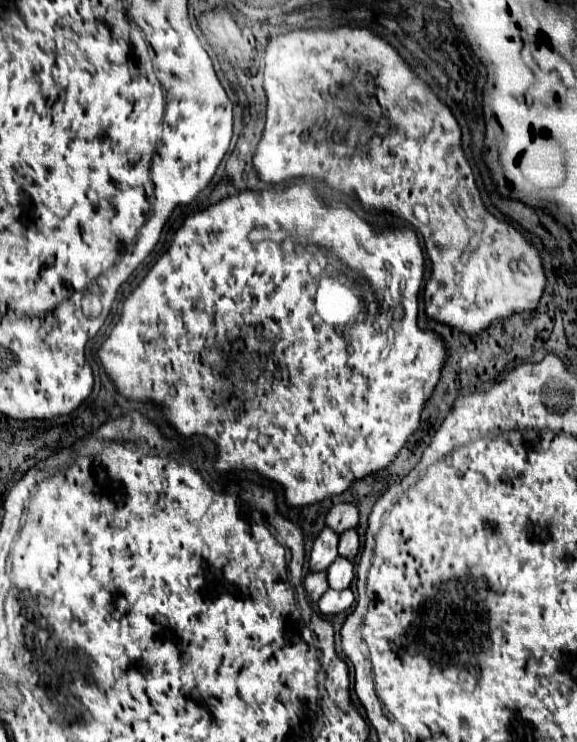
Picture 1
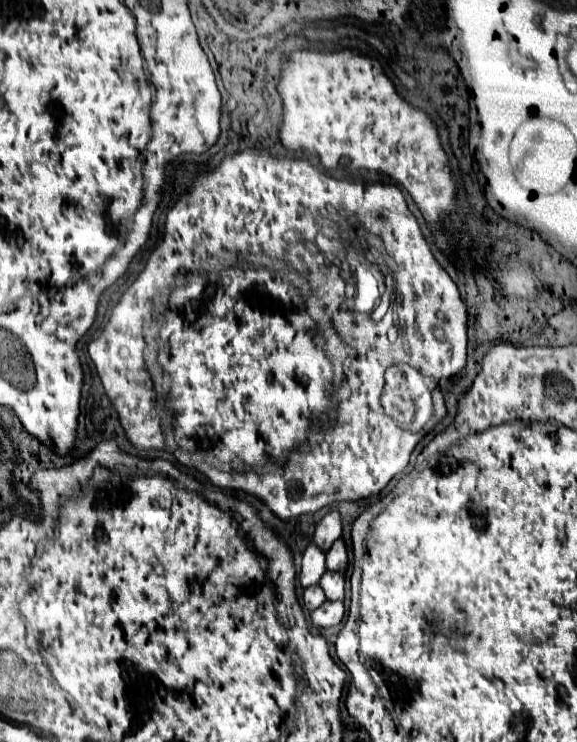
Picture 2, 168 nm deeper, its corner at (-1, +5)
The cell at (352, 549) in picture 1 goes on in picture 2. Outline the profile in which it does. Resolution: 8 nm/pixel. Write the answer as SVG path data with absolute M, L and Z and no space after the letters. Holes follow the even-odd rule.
M337 539L333 543L333 547L325 553L325 565L327 565L327 571L345 571L347 569L349 559L347 559L347 549L341 539Z

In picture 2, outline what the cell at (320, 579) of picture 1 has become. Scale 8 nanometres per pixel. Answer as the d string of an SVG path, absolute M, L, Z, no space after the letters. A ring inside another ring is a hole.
M319 585L303 591L303 605L307 611L315 611L317 607L323 605L323 601L325 601L325 593L319 589Z

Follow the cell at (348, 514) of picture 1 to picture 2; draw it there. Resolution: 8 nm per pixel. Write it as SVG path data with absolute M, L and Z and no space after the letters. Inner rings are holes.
M331 511L327 513L321 523L317 525L315 529L315 535L313 535L313 543L323 549L323 551L329 551L333 541L341 537L341 519L339 519L339 511Z

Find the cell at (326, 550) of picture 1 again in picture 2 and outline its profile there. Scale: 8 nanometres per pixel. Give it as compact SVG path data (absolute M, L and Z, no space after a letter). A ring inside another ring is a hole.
M311 543L307 551L303 553L303 563L301 563L301 573L299 573L301 587L307 589L311 585L317 585L323 573L325 573L325 553Z

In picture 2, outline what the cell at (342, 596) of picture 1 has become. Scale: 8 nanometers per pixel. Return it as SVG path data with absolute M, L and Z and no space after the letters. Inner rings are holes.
M325 601L319 609L311 613L311 629L323 631L329 627L337 627L343 619L343 603L341 601Z

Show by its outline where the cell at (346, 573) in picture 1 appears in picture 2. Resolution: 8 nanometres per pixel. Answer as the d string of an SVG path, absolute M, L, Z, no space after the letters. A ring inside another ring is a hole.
M327 571L321 581L319 581L319 587L323 589L327 601L341 601L343 595L345 595L345 577L343 573L339 571Z

